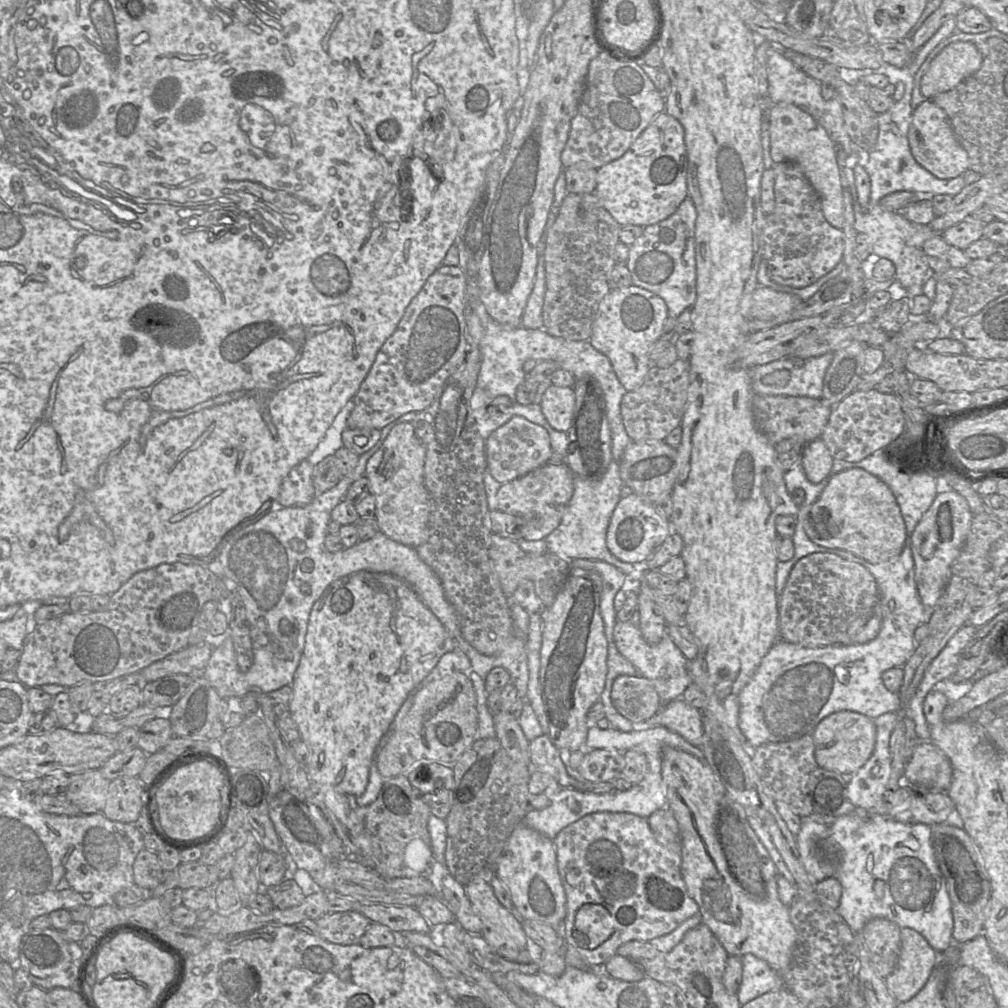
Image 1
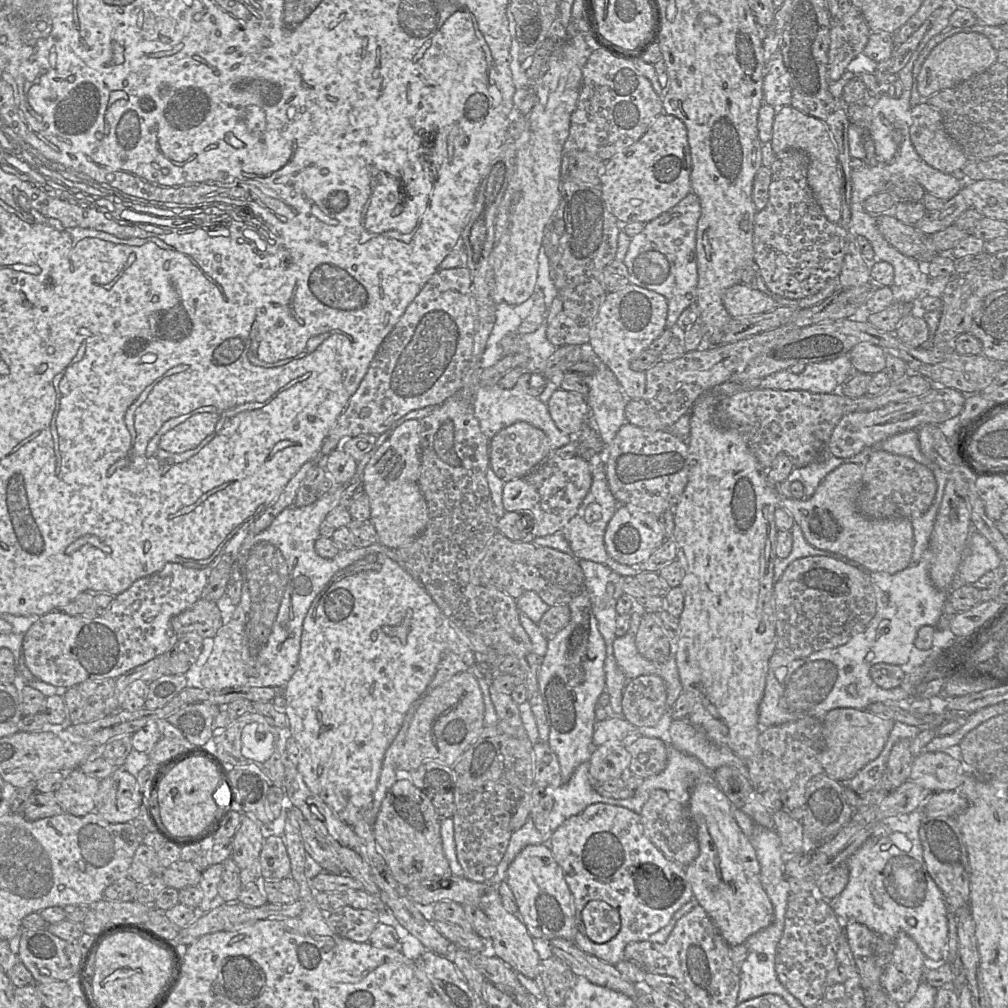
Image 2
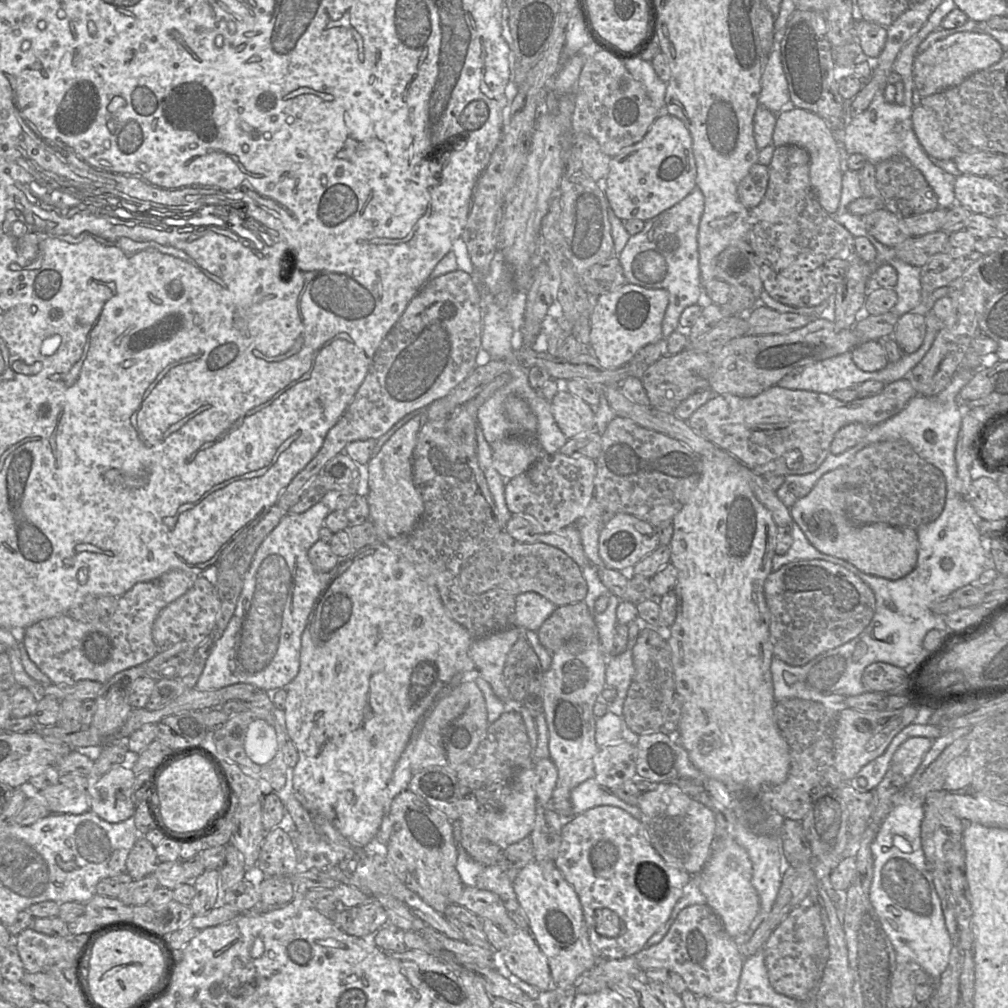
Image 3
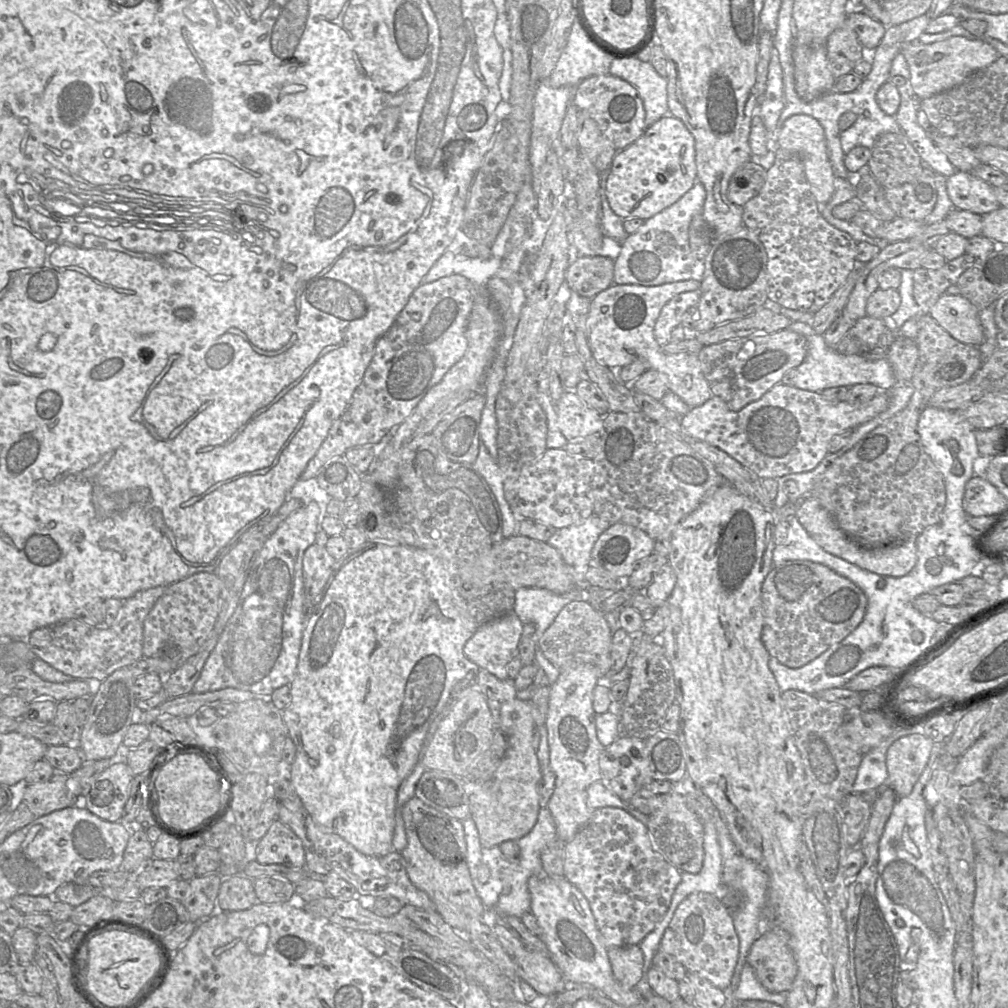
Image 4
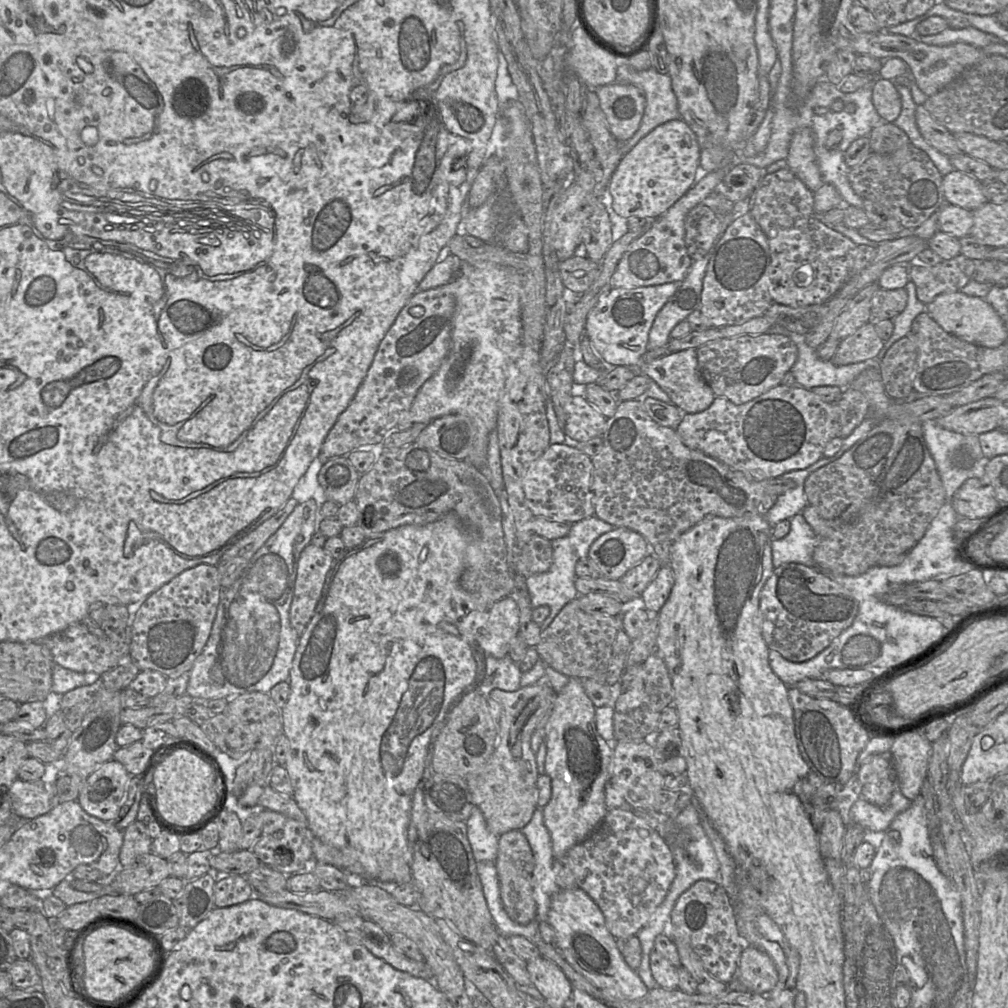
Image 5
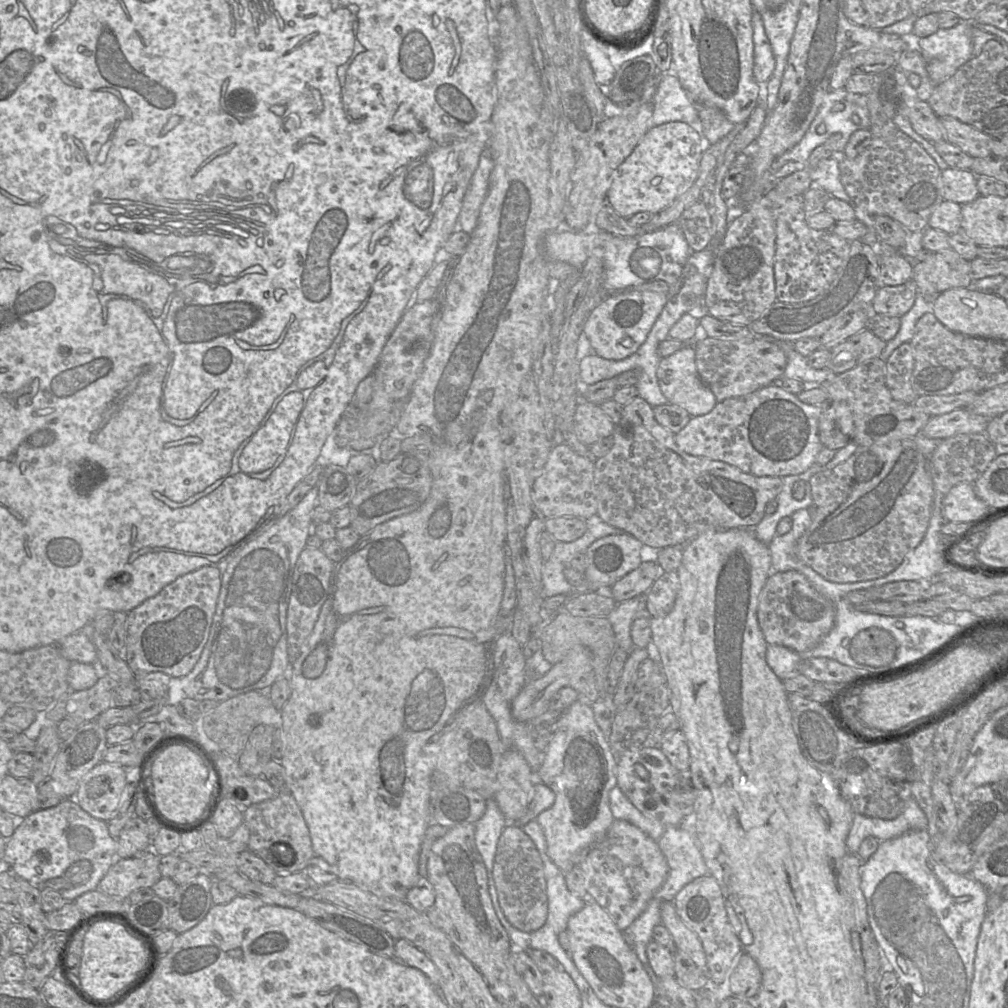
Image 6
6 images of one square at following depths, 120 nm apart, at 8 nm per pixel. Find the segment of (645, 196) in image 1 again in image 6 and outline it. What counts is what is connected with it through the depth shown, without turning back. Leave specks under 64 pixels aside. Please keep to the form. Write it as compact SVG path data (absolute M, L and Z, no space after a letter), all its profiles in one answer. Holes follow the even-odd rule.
M672 121L649 129L618 167L607 192L608 204L623 218L638 212L657 214L670 207L697 178L706 142L689 124Z

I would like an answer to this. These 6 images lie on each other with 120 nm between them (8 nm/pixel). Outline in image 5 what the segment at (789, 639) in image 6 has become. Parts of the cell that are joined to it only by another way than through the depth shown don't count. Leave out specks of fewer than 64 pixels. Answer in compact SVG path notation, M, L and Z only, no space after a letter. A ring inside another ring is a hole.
M800 563L774 568L760 592L762 636L768 648L791 662L807 661L830 645L854 621L858 603L828 576Z

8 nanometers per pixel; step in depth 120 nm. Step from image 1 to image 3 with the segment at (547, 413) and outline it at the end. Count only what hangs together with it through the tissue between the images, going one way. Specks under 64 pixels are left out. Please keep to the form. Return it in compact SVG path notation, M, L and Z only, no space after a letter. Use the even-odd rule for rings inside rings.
M555 379L559 392L551 401L552 414L563 434L568 438L596 431L595 412L580 397L570 393L566 388L566 380Z

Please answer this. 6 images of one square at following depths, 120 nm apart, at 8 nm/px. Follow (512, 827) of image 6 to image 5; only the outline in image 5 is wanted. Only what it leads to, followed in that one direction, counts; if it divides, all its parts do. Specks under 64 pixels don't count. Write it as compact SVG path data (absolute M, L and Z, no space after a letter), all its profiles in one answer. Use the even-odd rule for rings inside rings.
M511 830L498 837L496 868L500 896L506 913L518 924L530 923L537 914L537 904L533 896L535 859L530 844L521 830Z

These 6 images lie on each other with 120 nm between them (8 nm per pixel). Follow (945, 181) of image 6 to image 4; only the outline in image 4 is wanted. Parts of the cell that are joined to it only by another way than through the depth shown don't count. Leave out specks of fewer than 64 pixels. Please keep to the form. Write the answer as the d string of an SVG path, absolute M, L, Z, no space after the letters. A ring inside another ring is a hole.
M957 170L947 177L946 187L955 209L983 216L1001 207L994 187L972 172Z

